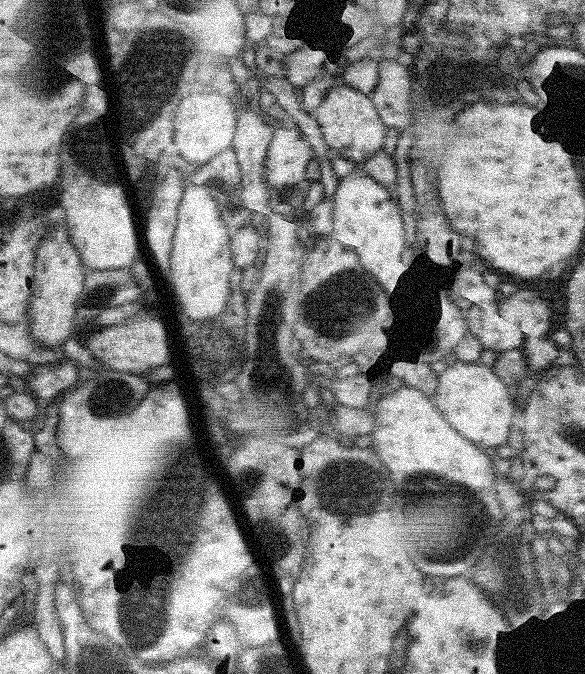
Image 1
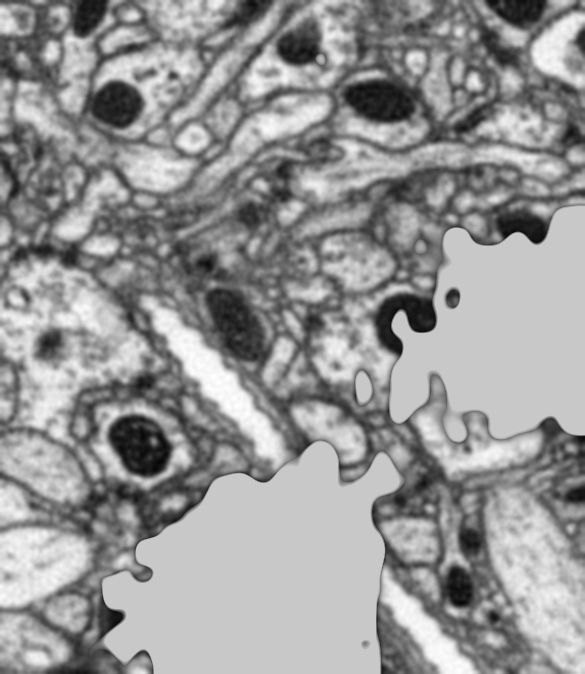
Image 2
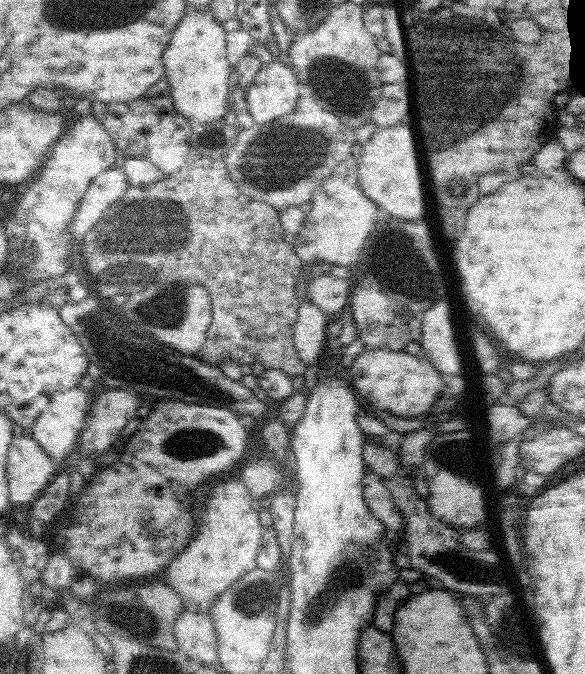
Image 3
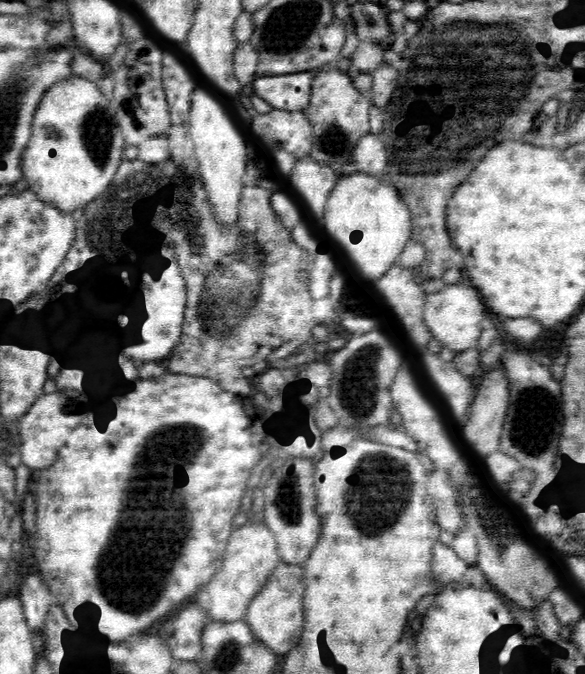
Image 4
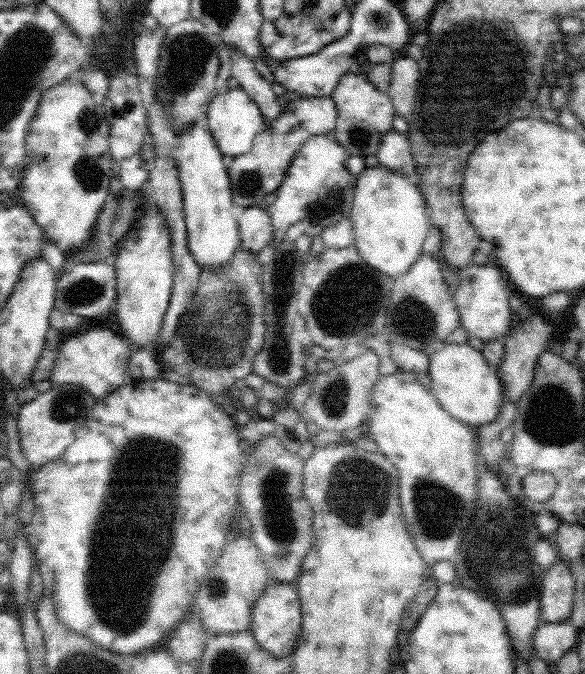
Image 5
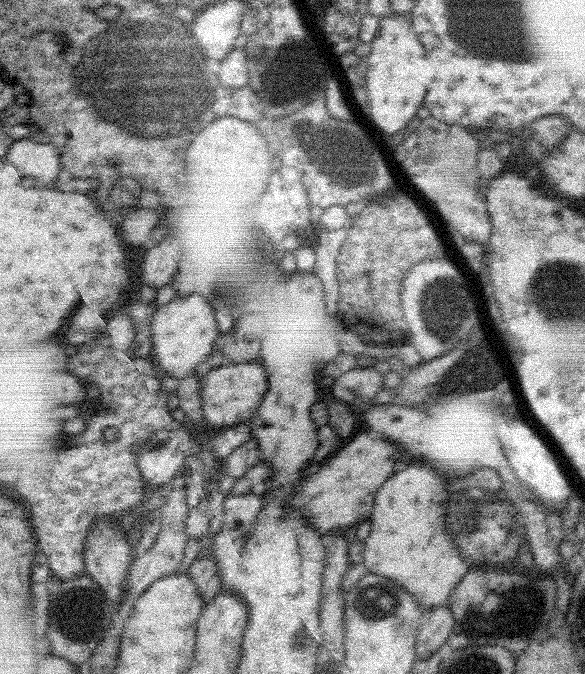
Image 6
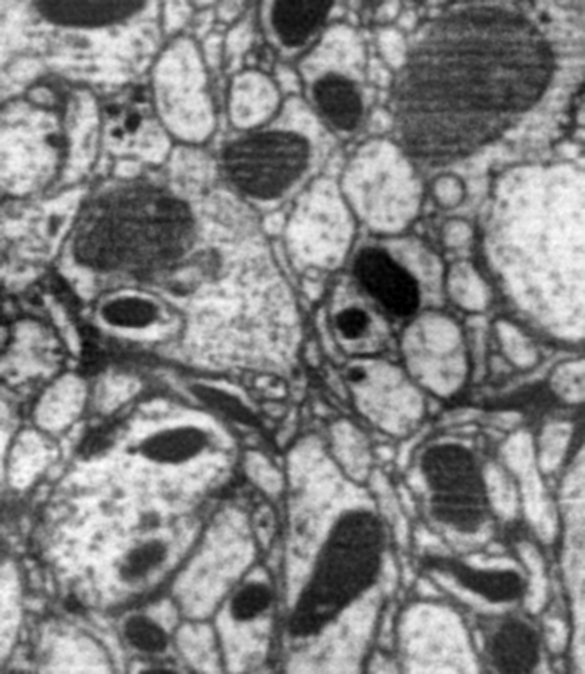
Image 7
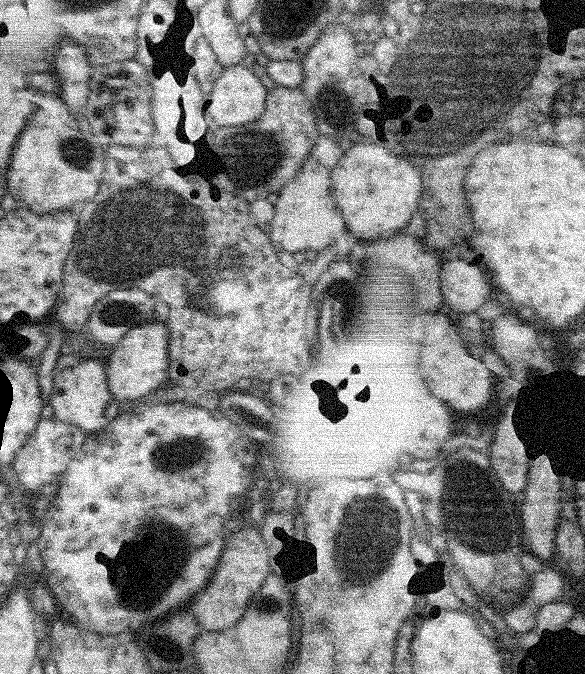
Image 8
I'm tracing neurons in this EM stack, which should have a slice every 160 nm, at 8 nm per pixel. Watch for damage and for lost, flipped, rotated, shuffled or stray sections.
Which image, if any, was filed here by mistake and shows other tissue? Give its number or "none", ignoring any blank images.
2

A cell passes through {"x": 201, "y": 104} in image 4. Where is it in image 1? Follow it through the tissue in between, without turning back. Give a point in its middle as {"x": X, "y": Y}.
{"x": 201, "y": 262}

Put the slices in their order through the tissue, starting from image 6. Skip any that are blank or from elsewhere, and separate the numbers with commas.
6, 3, 7, 8, 4, 5, 1

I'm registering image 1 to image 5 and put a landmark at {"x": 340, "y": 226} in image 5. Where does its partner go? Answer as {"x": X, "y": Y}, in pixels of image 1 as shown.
{"x": 316, "y": 223}

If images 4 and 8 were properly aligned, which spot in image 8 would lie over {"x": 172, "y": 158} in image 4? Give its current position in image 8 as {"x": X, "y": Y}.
{"x": 145, "y": 164}

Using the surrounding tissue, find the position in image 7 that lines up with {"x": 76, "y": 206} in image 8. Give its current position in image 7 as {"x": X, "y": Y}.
{"x": 65, "y": 199}

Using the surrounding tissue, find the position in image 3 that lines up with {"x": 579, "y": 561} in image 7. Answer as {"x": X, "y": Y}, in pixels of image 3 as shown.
{"x": 558, "y": 566}

